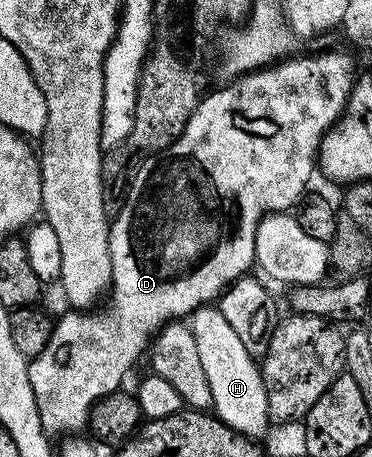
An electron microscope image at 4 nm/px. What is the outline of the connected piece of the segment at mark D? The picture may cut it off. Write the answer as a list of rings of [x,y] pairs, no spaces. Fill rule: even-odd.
[[[318,52],[315,56],[302,56],[299,60],[294,59],[283,58],[273,66],[260,68],[256,72],[247,72],[226,82],[230,84],[216,89],[214,93],[211,91],[209,94],[203,95],[202,99],[198,101],[192,118],[188,118],[182,136],[176,138],[176,142],[169,144],[163,152],[157,152],[154,156],[144,160],[133,173],[128,184],[128,191],[124,196],[126,205],[119,210],[118,217],[113,217],[110,225],[110,287],[108,297],[110,296],[111,302],[114,303],[114,309],[111,310],[110,316],[89,316],[91,313],[86,310],[66,310],[62,317],[57,317],[52,330],[52,338],[48,338],[48,346],[44,346],[44,350],[40,350],[40,354],[29,361],[32,394],[36,398],[38,413],[47,433],[81,433],[78,431],[82,427],[85,429],[90,423],[91,408],[103,396],[119,391],[123,387],[122,379],[125,378],[130,363],[142,351],[142,355],[147,351],[152,335],[157,333],[163,324],[177,321],[179,318],[189,317],[203,305],[209,305],[211,302],[217,301],[235,280],[247,275],[255,267],[256,230],[258,224],[262,221],[262,217],[276,212],[289,213],[298,201],[307,195],[308,187],[306,188],[306,183],[309,182],[310,175],[316,172],[318,148],[322,144],[322,139],[326,136],[326,131],[346,111],[350,91],[354,88],[356,71],[354,72],[353,58],[346,52]]]

